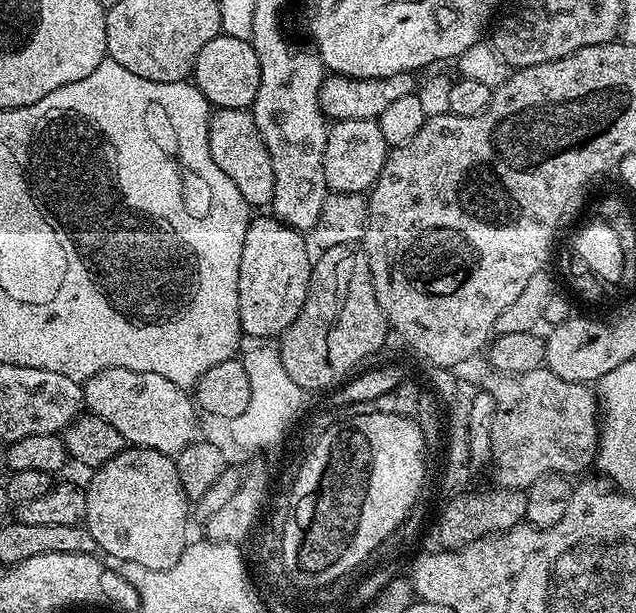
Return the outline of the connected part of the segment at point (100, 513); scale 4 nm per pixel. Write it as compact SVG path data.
M128 446L125 447L124 451L119 452L117 456L110 458L110 462L106 462L100 468L95 469L91 476L92 481L86 484L84 488L86 514L84 515L83 525L90 530L97 549L101 553L104 551L106 555L113 556L116 562L138 562L138 566L146 566L146 570L170 570L170 566L174 566L174 562L178 562L178 558L182 558L185 548L190 543L190 537L188 537L188 507L190 507L190 501L187 494L182 490L182 482L178 482L175 459L169 453L159 452L153 448Z

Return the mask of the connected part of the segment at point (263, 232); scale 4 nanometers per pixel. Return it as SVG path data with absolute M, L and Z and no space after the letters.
M260 216L257 220L255 217L249 223L246 242L242 246L238 270L238 314L240 331L245 337L283 336L306 302L312 277L314 260L311 255L308 257L309 245L305 237L283 220L269 216Z

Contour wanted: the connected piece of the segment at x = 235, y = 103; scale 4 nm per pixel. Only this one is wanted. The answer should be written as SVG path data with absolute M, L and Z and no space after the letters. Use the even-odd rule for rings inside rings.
M223 34L210 38L210 42L202 46L191 75L196 89L213 109L251 109L255 95L258 94L259 78L258 54L254 54L251 40L230 38Z

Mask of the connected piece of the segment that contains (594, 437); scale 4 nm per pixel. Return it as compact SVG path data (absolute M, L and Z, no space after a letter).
M481 362L472 380L481 384L492 395L496 409L492 412L492 464L500 471L499 483L505 488L527 490L538 478L553 474L573 474L591 469L600 448L598 423L598 396L588 384L571 384L547 366L530 370L526 374L510 376L493 370Z

